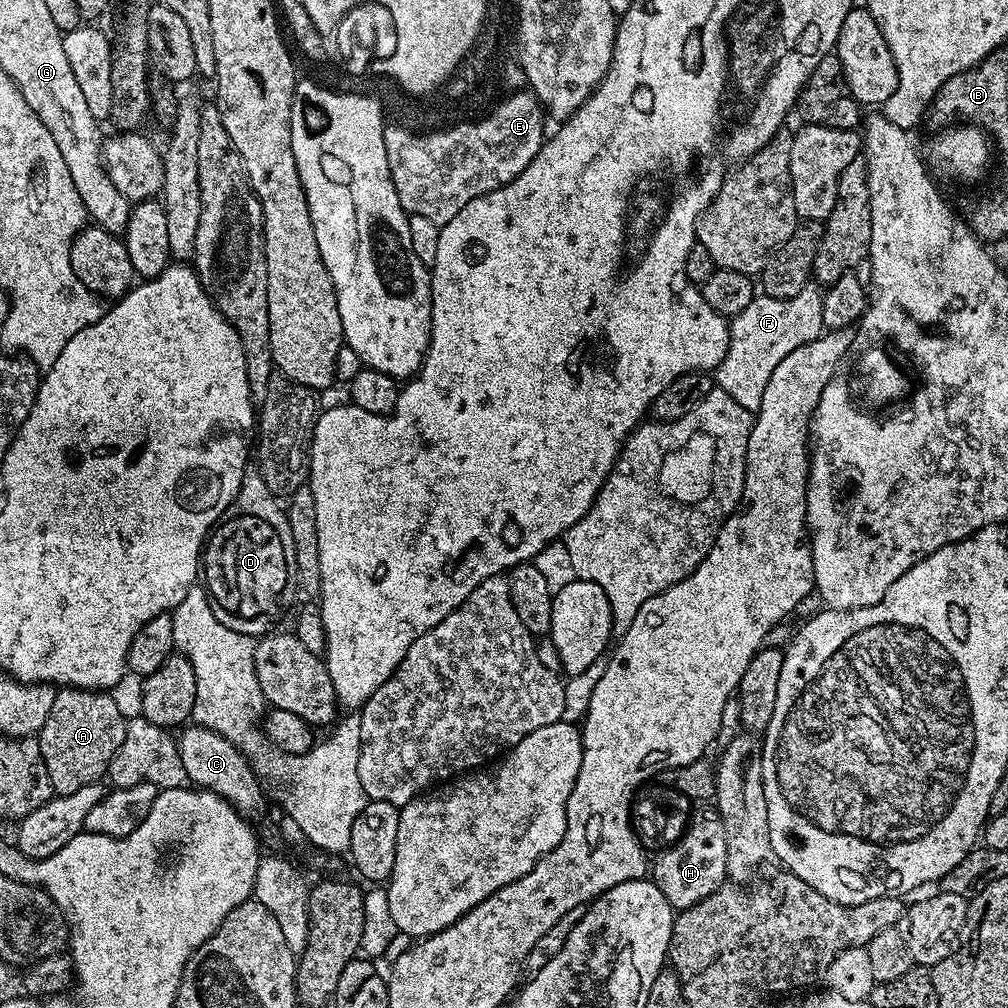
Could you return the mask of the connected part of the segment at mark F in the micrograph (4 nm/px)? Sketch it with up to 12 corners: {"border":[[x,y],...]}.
{"border":[[821,287],[757,295],[731,319],[717,387],[744,409],[823,335]]}

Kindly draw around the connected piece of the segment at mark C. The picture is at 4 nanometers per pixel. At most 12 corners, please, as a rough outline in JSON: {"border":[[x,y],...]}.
{"border":[[190,724],[177,744],[189,783],[243,816],[263,785],[228,739]]}

